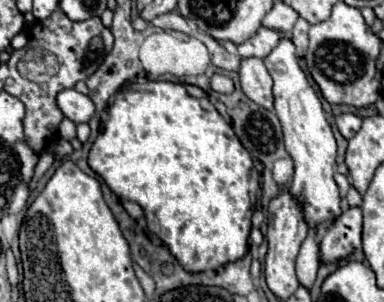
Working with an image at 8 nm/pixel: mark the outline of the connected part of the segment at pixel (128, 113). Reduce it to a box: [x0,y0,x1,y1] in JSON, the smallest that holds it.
[88,80,260,272]

